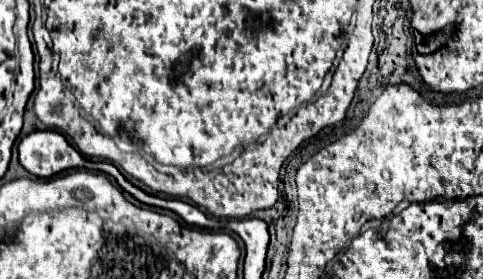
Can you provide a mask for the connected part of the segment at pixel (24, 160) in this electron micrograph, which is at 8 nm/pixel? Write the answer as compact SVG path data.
M32 131L18 143L20 165L36 177L52 177L68 169L102 171L104 161L84 159L62 133Z

